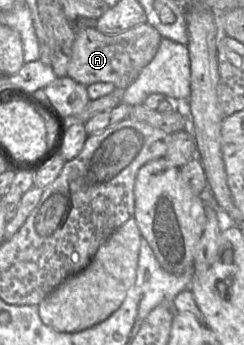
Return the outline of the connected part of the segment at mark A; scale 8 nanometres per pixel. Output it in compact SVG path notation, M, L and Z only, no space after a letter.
M139 24L118 34L103 34L94 27L77 28L67 77L88 86L97 82L112 83L116 89L124 90L154 58L162 36L151 25Z

